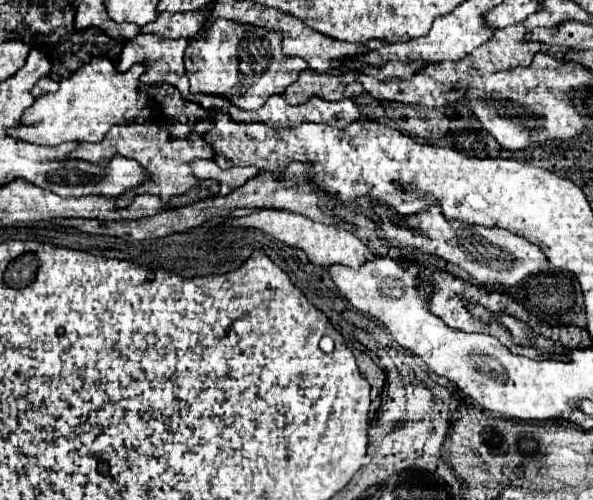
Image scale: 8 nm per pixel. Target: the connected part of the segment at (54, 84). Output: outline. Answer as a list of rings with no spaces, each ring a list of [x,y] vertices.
[[[42,77],[36,85],[34,85],[34,95],[40,97],[40,95],[46,95],[46,93],[54,93],[58,89],[58,81],[50,79],[50,77]]]

